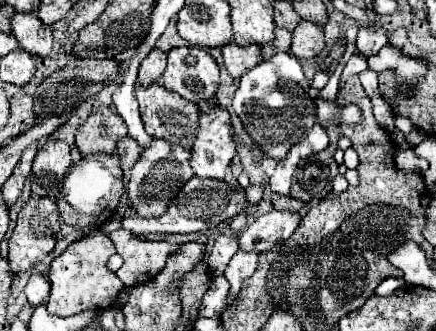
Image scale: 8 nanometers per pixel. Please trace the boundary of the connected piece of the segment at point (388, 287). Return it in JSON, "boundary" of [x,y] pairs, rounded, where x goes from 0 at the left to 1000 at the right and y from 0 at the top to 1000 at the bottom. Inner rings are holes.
{"boundary":[[[892,837],[883,846],[878,846],[860,873],[860,888],[867,888],[872,894],[890,894],[904,882],[904,876],[920,870],[927,864],[931,852],[924,840],[904,840]]]}

